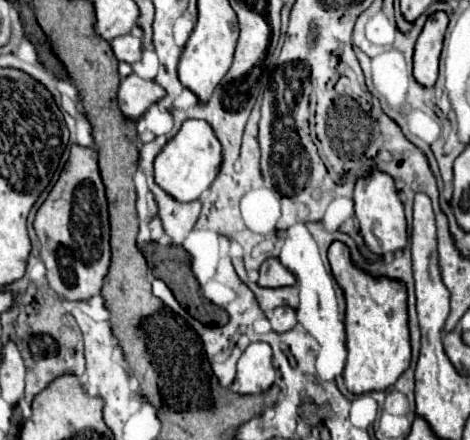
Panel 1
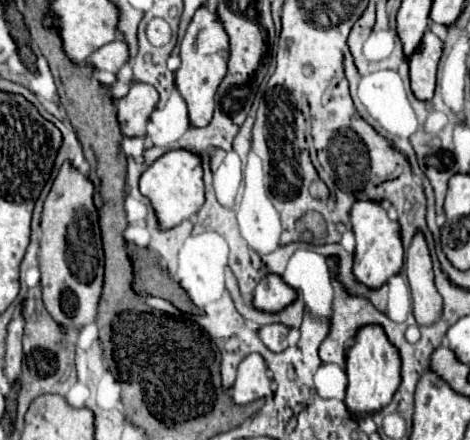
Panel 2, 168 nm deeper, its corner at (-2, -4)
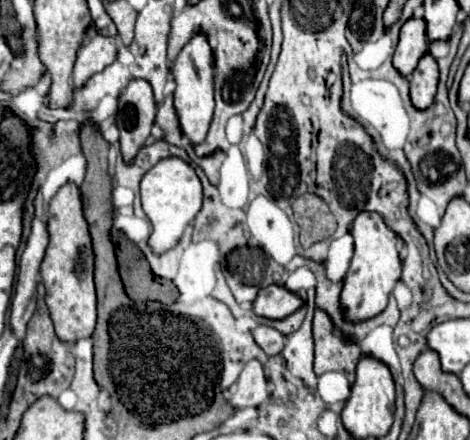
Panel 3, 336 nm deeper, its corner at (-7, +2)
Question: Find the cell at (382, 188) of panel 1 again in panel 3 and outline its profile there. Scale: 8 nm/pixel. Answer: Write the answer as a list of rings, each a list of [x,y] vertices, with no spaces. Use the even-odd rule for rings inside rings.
[[[360,213],[350,233],[354,237],[354,257],[344,277],[340,305],[348,321],[362,323],[386,309],[388,297],[402,275],[402,265],[398,259],[398,237],[384,225],[384,219],[378,213]]]

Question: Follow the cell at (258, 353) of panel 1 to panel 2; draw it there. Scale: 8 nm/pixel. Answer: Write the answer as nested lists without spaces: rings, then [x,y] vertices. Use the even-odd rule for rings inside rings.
[[[251,353],[239,363],[237,381],[233,385],[233,401],[237,405],[245,405],[269,395],[273,395],[273,391],[267,375],[267,363],[259,353]]]

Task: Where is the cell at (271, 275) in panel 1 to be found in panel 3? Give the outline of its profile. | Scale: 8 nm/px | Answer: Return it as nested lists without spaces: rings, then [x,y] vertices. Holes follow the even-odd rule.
[[[270,285],[262,289],[254,301],[254,313],[266,319],[284,319],[302,307],[302,299],[290,293],[286,287]]]

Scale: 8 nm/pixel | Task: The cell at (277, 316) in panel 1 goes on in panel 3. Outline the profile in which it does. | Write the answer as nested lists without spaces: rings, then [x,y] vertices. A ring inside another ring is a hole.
[[[260,325],[260,327],[252,329],[252,337],[268,357],[280,353],[286,345],[286,337],[268,325]]]

